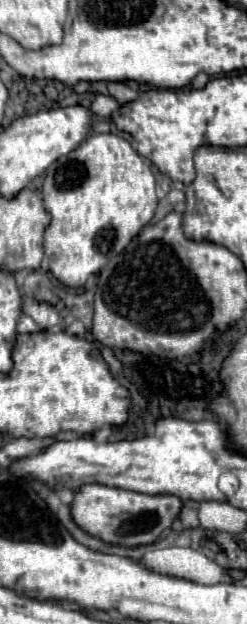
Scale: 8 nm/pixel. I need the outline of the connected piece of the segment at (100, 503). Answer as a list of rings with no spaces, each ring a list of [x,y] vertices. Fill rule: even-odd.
[[[83,484],[75,492],[75,502],[71,506],[73,518],[79,528],[101,538],[103,542],[119,546],[141,546],[157,542],[181,514],[183,500],[171,494],[139,494],[123,488],[109,488],[103,484]]]

